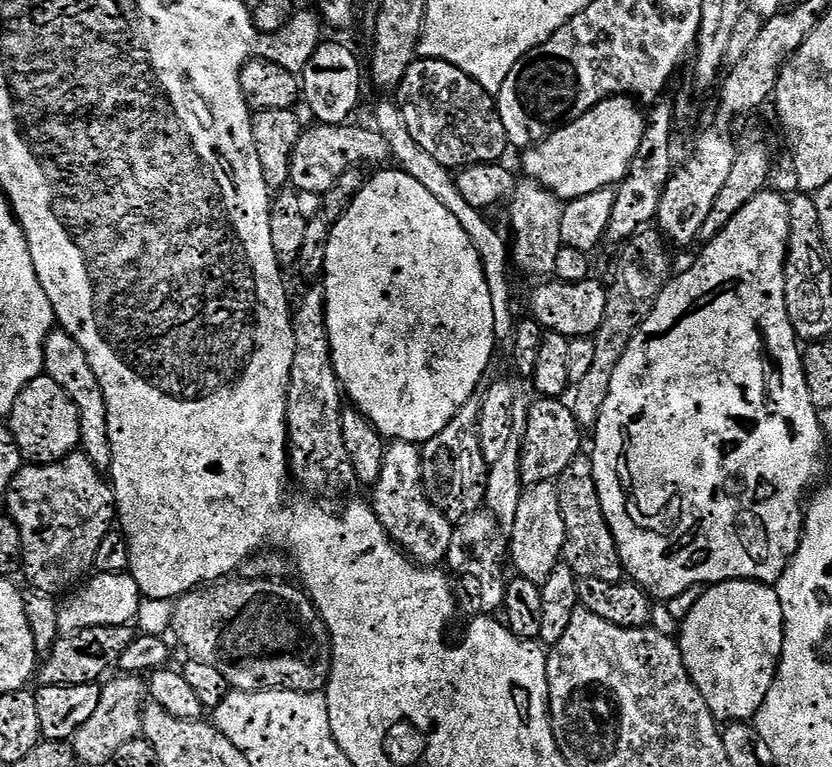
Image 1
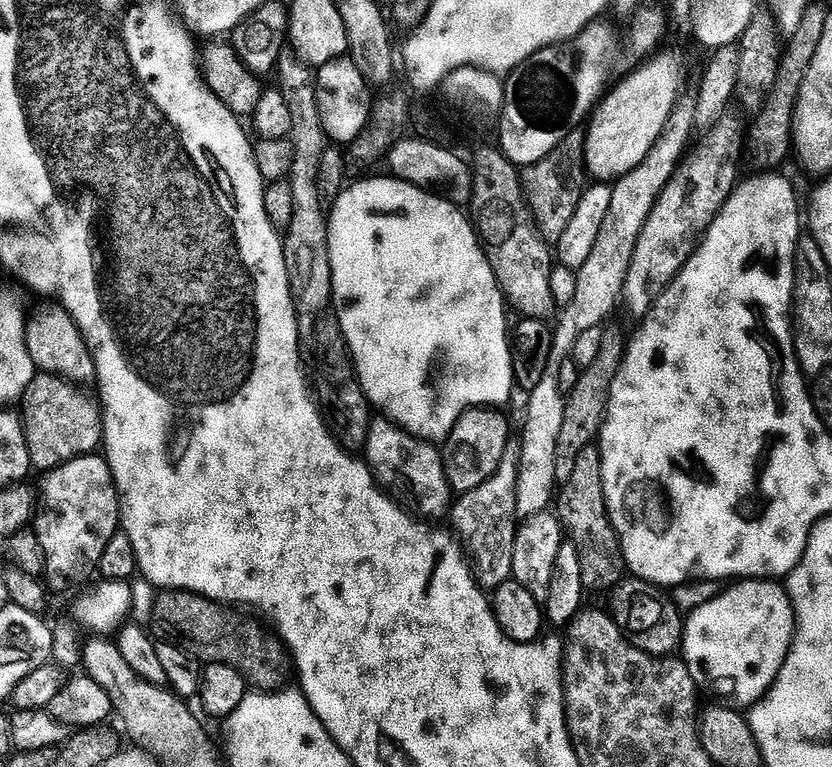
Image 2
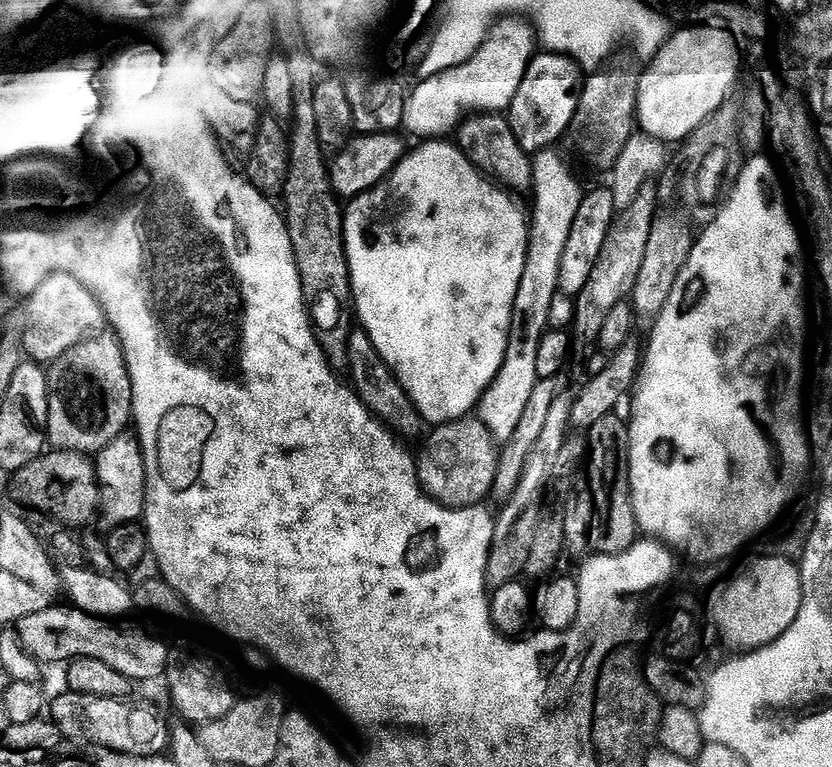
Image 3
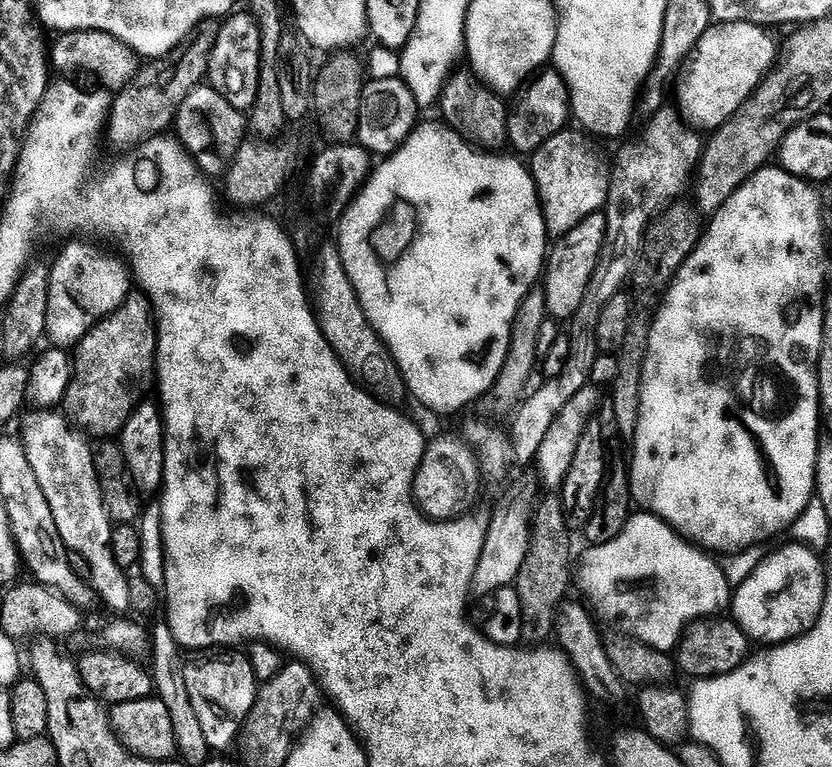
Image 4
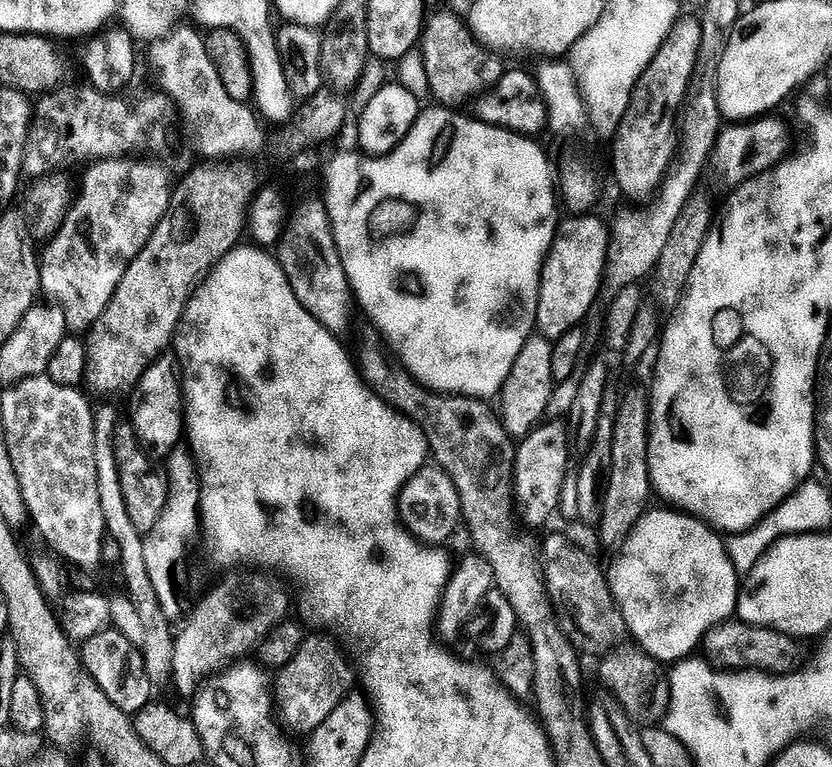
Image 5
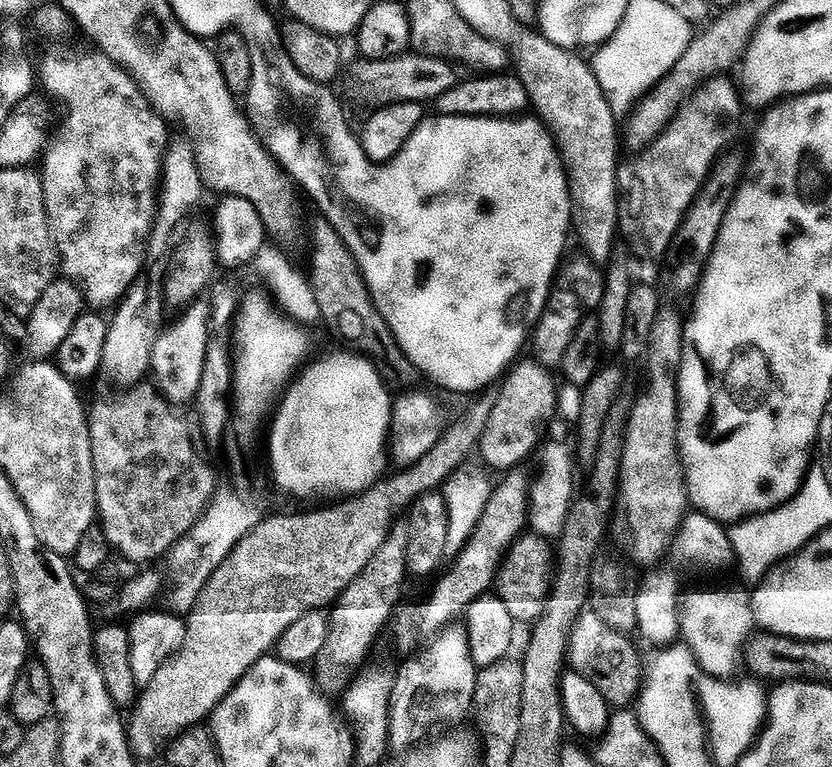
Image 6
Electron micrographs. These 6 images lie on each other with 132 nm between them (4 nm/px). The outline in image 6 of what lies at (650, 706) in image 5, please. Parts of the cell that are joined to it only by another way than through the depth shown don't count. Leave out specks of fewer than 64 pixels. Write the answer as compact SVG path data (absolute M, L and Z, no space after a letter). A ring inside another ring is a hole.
M585 610L576 617L576 622L572 625L572 633L577 632L588 632L588 636L584 636L584 644L588 644L588 648L580 648L580 636L569 636L567 663L573 669L584 668L585 678L604 695L605 701L613 709L627 709L637 699L642 680L638 668L640 656L636 653L635 646L631 644L632 640L627 635L608 628L591 610ZM596 640L604 644L604 656L596 656L596 652L600 652L600 648L592 648Z

